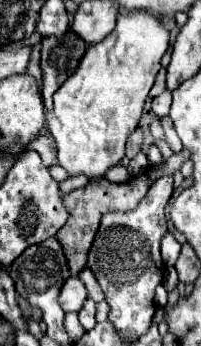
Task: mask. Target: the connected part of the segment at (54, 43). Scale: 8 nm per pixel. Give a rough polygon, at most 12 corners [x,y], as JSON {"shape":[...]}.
{"shape":[[73,31],[43,37],[43,103],[71,77],[87,45]]}

